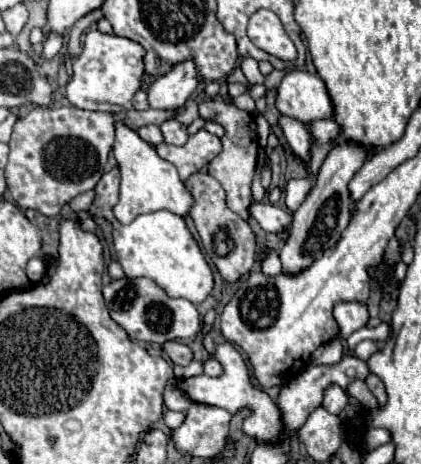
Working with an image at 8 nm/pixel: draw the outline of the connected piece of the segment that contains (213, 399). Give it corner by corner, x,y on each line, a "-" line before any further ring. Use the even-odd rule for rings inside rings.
229,341
219,343
215,353
211,355
215,361
221,363
223,373
219,377
209,377
207,373
201,373
197,377
185,377
179,379
177,387
195,403
203,403
203,405
213,405
213,407
221,407
227,409
229,413
235,413
241,407
249,407
253,409
253,415
249,415
243,423
243,433
257,439
259,443
277,443
285,439
285,425
283,425
283,415
281,409
277,407
277,403
259,387
253,383
251,379
251,371
247,361
243,359
243,355
237,351
237,347

